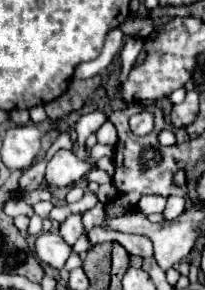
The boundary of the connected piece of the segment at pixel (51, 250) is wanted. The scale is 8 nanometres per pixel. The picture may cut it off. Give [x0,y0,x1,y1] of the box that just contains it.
[36,231,72,269]

